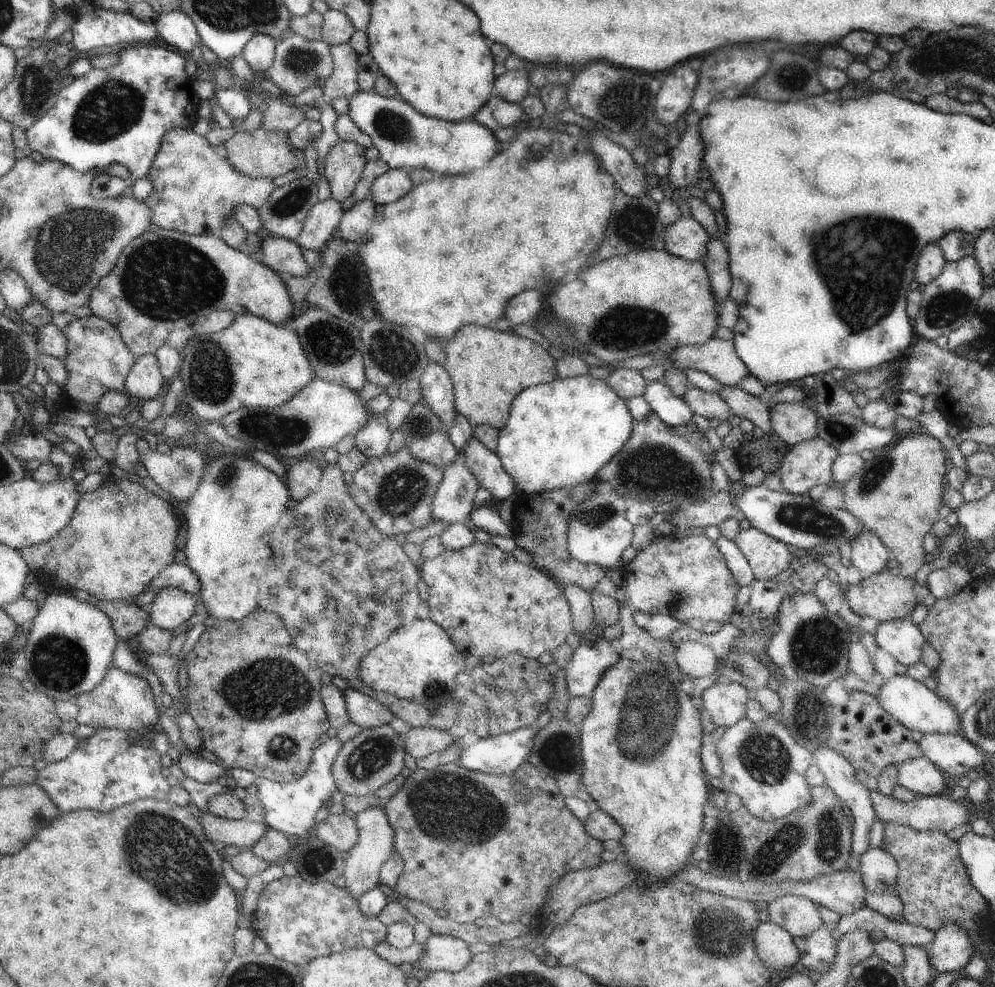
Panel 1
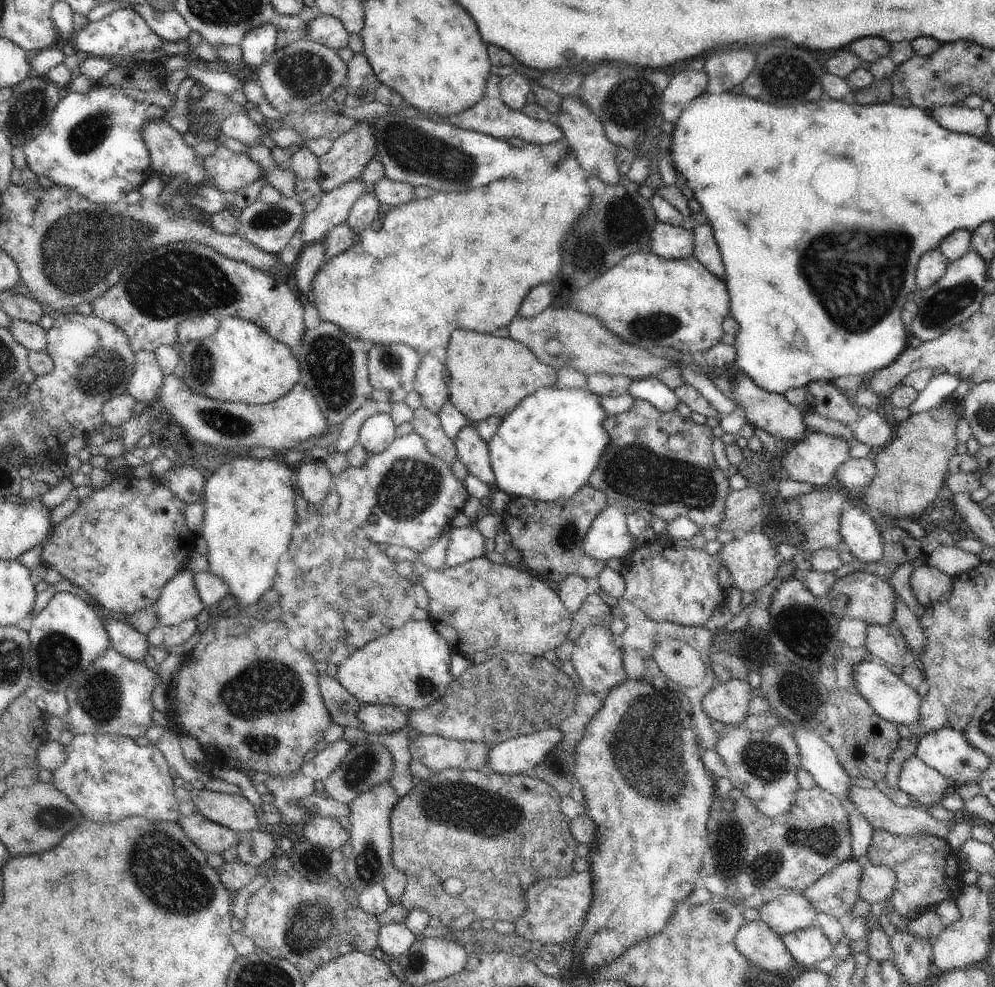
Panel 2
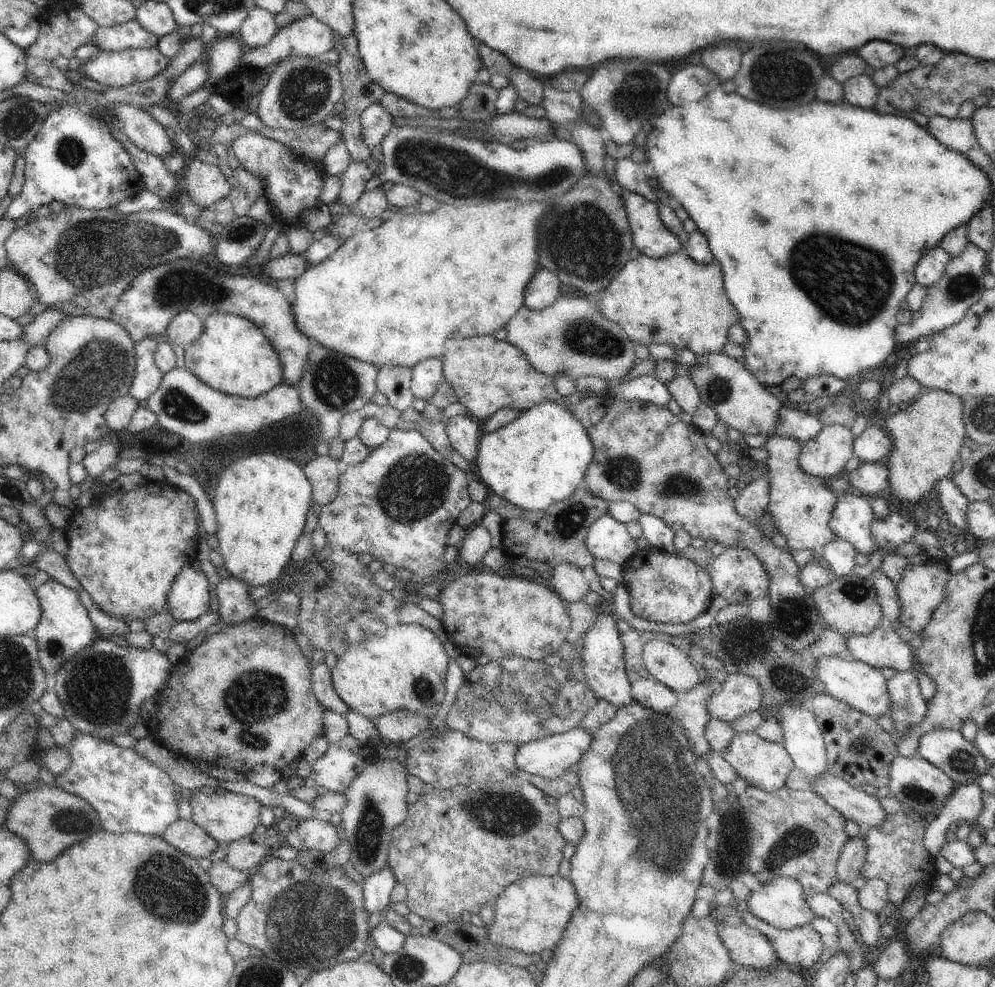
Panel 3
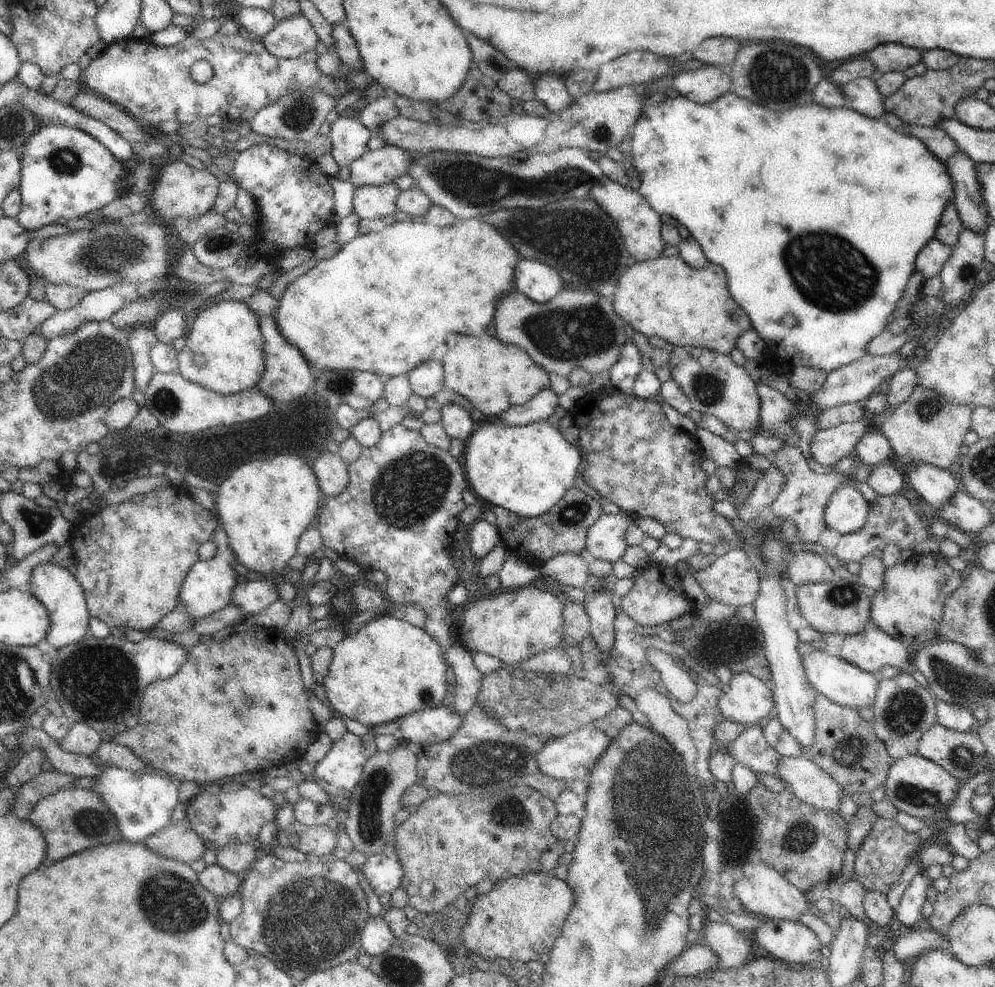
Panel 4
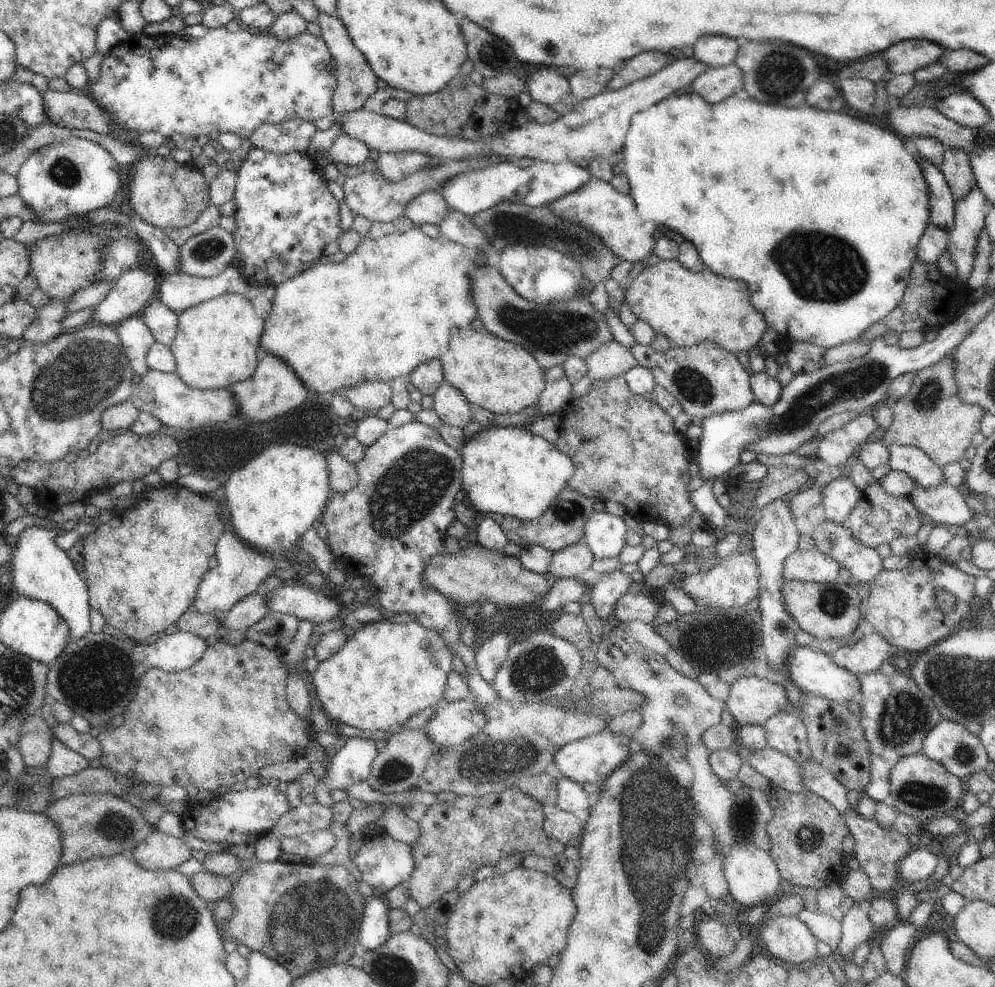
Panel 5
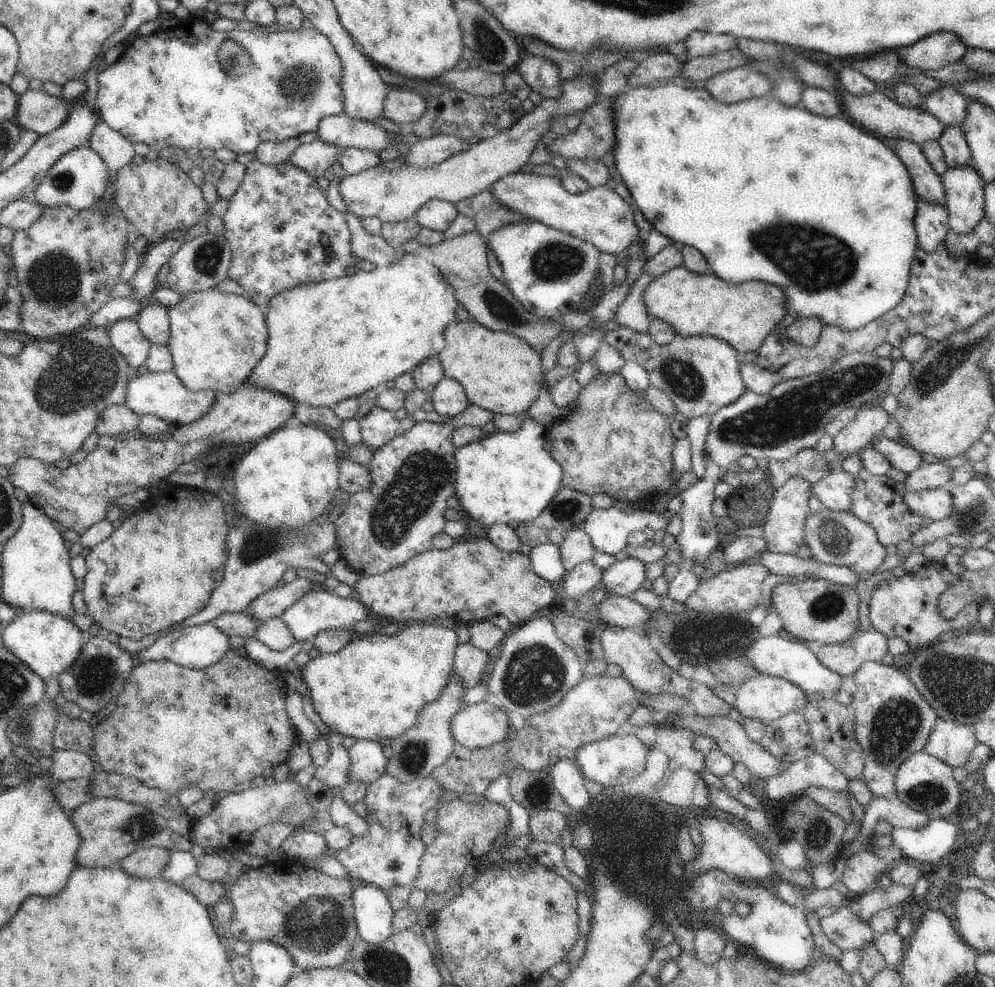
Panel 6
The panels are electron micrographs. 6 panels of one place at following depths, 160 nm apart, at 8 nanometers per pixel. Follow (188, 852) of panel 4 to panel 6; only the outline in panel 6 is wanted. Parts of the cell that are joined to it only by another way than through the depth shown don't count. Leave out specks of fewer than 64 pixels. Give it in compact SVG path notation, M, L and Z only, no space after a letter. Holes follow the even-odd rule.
M152 846L132 852L117 866L134 878L159 878L170 862L170 849Z

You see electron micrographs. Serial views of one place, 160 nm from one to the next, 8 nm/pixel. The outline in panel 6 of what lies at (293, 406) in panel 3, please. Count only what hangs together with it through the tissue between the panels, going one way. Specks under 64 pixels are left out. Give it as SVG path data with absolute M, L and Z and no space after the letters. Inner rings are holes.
M146 371L138 376L131 374L126 388L128 390L124 404L127 408L134 410L140 416L148 414L158 416L170 427L186 426L204 418L216 400L216 390L190 391L173 371L160 373Z

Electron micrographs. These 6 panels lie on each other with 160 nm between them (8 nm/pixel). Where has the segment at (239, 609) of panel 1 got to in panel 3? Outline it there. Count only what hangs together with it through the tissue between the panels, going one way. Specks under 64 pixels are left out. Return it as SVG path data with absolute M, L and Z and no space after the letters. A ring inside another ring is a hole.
M258 454L238 460L234 466L224 470L215 492L212 506L217 526L213 532L219 540L219 553L228 574L236 580L244 580L248 586L277 586L284 567L291 561L296 542L304 532L308 512L312 509L312 486L304 475L302 462L276 458L272 454Z

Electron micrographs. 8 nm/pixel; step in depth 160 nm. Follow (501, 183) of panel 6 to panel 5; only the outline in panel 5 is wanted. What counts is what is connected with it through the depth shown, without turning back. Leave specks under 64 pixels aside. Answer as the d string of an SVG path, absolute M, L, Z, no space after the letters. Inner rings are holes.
M591 178L584 186L578 190L551 202L549 206L552 212L565 221L573 222L580 225L583 229L591 232L598 237L611 250L611 253L617 258L627 260L628 262L646 262L647 258L652 254L655 245L653 239L654 230L658 228L655 222L646 221L640 218L637 213L634 199L628 194L618 192L614 187L600 179Z

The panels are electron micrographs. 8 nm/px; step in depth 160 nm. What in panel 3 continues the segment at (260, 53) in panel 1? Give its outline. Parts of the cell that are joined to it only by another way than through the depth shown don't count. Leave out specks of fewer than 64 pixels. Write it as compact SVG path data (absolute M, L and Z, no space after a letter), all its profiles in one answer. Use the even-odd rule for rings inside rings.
M254 8L240 28L238 38L244 46L245 51L254 50L266 46L276 34L278 34L276 18L264 8Z

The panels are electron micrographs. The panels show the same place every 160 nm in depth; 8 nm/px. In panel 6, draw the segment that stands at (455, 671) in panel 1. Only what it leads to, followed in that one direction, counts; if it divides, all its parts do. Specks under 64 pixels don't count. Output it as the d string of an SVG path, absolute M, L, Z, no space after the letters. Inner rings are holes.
M434 621L409 623L394 636L384 634L381 629L372 634L356 635L338 653L321 654L303 668L304 683L308 685L312 706L326 726L344 737L370 741L397 738L414 726L418 712L426 704L437 700L450 682L459 635L458 629L444 628Z

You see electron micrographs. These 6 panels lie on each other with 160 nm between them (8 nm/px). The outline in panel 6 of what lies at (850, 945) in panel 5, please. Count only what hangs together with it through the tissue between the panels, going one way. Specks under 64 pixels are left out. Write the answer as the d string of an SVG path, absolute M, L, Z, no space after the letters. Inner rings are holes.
M897 884L884 887L876 886L868 893L858 896L855 909L860 920L864 920L868 924L872 916L879 910L894 909L895 905L905 906L914 894L914 887L914 885Z

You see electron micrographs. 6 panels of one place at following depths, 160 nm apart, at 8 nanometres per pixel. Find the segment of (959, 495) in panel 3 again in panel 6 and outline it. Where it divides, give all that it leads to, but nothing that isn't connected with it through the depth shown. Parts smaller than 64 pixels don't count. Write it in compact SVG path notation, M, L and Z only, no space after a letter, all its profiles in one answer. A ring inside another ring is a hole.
M883 437L877 440L873 446L890 462L891 467L902 474L909 474L925 464L922 460L922 452L908 447L900 441Z

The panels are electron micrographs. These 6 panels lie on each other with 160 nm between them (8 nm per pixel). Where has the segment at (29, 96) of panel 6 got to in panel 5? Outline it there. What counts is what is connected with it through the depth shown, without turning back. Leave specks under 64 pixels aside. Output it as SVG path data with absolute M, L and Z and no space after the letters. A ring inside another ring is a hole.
M70 89L69 92L51 90L42 93L45 113L49 122L72 130L93 130L100 134L111 135L109 122L112 116L100 108L90 93Z

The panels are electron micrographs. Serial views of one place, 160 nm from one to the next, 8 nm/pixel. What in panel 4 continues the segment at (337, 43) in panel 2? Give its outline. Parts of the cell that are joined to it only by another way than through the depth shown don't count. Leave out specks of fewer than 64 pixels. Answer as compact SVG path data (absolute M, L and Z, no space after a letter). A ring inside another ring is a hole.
M300 13L276 23L276 26L262 38L262 42L274 56L291 59L304 54L308 49L314 49L318 39L310 21Z

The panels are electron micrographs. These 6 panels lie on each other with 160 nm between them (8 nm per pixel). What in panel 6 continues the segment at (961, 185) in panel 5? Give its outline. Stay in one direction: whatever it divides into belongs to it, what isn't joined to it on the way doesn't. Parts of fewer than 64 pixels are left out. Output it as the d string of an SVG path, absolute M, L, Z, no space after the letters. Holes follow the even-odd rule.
M946 127L939 144L944 154L947 170L966 166L972 161L971 151L960 127Z

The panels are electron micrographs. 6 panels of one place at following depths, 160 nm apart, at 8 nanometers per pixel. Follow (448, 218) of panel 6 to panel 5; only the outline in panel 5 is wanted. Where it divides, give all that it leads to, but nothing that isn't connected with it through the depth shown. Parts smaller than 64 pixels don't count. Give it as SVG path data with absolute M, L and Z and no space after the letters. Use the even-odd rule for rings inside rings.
M426 191L406 205L405 215L416 227L426 223L439 226L442 220L448 216L450 210L442 193Z

